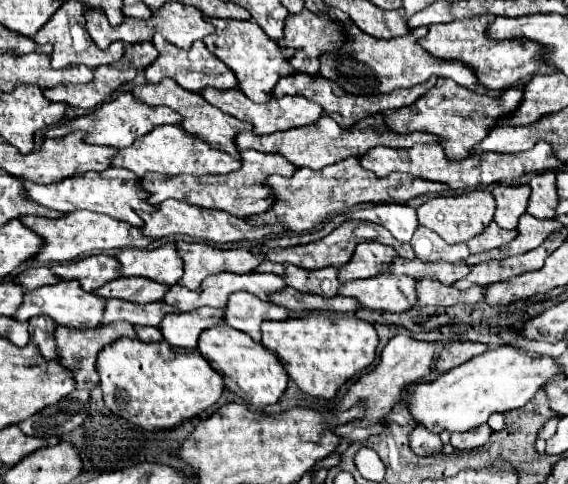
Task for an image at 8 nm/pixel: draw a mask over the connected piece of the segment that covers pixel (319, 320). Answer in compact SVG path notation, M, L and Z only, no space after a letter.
M306 314L282 322L264 322L262 344L278 356L302 392L332 400L340 386L374 362L378 334L370 322L360 318L330 320L322 314Z

